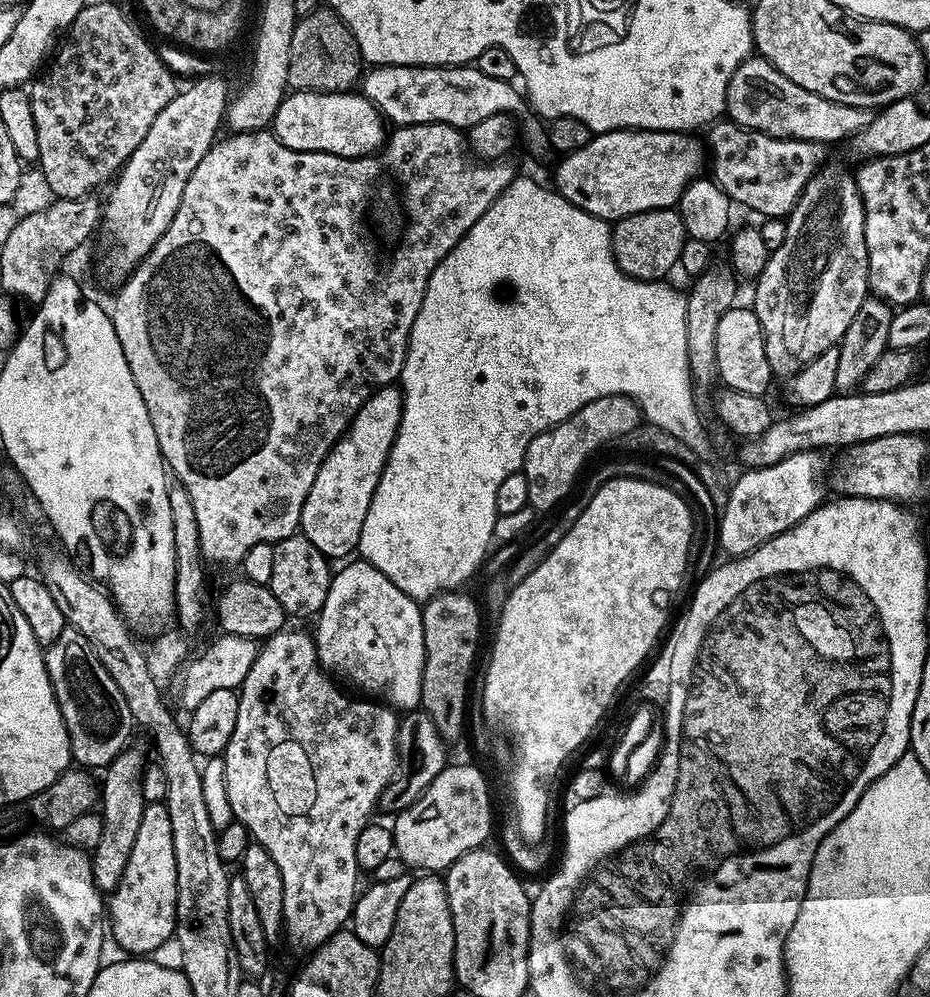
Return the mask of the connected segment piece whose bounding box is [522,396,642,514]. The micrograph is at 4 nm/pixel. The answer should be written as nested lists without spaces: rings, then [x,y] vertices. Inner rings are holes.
[[[607,396],[598,398],[582,410],[578,410],[570,418],[566,418],[560,424],[553,424],[526,450],[523,473],[528,477],[530,486],[529,505],[535,508],[537,513],[544,514],[547,508],[560,504],[572,492],[584,463],[599,450],[603,444],[611,440],[619,441],[630,430],[639,428],[642,423],[642,413],[636,401],[630,396]]]

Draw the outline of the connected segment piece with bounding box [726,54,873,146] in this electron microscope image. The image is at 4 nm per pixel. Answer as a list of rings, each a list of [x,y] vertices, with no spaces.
[[[753,54],[734,70],[734,78],[730,78],[730,86],[726,90],[726,116],[736,124],[746,126],[750,130],[758,130],[762,134],[770,134],[774,138],[790,138],[791,140],[812,140],[815,144],[831,146],[839,140],[849,141],[861,132],[873,118],[867,108],[846,106],[842,102],[834,102],[814,94],[810,90],[802,90],[802,86],[790,82],[786,74],[782,74],[759,54]]]

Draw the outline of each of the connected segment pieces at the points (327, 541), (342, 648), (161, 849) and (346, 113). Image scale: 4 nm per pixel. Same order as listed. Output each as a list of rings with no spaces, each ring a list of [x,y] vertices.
[[[399,387],[375,389],[322,462],[318,478],[314,478],[310,494],[306,494],[306,506],[302,506],[299,531],[310,538],[310,542],[314,542],[324,556],[348,558],[352,556],[351,552],[357,551],[362,522],[366,522],[366,510],[370,510],[374,490],[378,490],[382,470],[400,432],[403,409],[404,393]]]
[[[360,558],[349,561],[342,570],[337,569],[327,591],[326,602],[316,617],[316,657],[325,671],[344,678],[345,685],[361,688],[361,693],[372,698],[386,697],[387,703],[397,710],[412,710],[420,703],[422,670],[425,664],[425,639],[422,633],[423,609],[408,594],[403,594],[394,582],[377,567]]]
[[[152,802],[142,814],[142,826],[138,826],[138,838],[134,838],[134,850],[130,850],[130,862],[126,862],[126,874],[110,893],[106,904],[106,916],[110,921],[110,935],[128,954],[153,954],[167,940],[173,939],[176,930],[176,867],[174,866],[174,830],[170,830],[168,805]]]
[[[359,91],[287,93],[270,125],[271,131],[290,150],[325,152],[342,158],[358,158],[379,153],[386,143],[386,121]]]

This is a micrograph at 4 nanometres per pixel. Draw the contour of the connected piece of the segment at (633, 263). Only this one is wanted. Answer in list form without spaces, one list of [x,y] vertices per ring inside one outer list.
[[[675,207],[646,210],[623,216],[612,224],[612,256],[627,276],[635,280],[664,280],[667,272],[679,265],[688,231]]]

